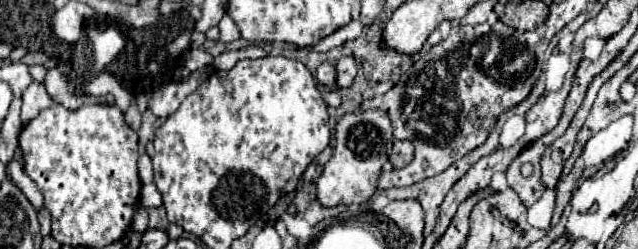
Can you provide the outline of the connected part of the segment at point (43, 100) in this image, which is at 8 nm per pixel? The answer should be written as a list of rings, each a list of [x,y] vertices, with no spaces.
[[[33,81],[27,87],[27,91],[23,93],[23,105],[21,105],[21,121],[23,121],[23,125],[29,123],[33,117],[37,117],[39,111],[43,111],[43,109],[47,109],[51,105],[55,105],[55,101],[53,101],[53,97],[49,97],[45,85]]]

